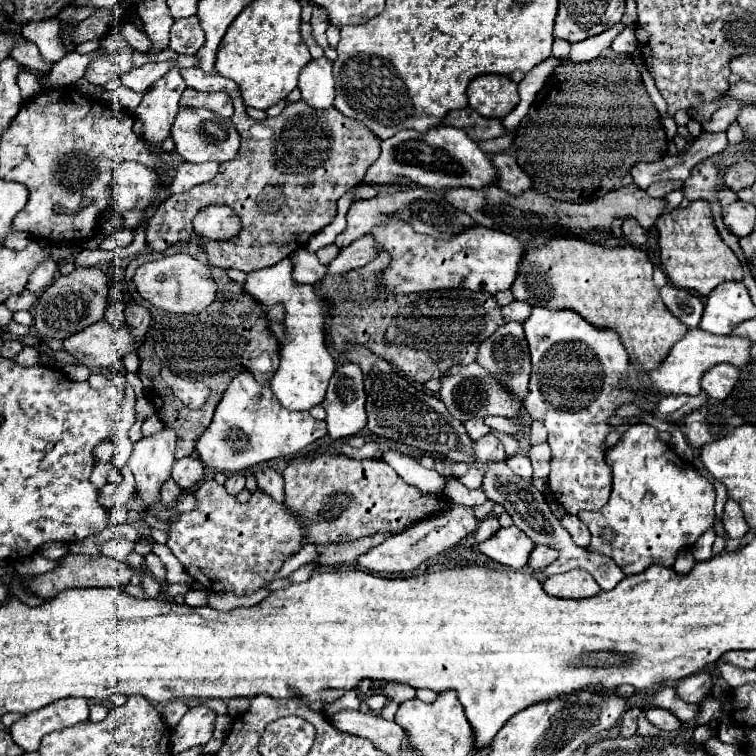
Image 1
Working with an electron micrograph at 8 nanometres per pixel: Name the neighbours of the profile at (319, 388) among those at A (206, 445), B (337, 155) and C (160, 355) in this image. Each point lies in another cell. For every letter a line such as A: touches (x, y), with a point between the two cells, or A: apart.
A: touches (282, 404)
B: touches (268, 266)
C: touches (278, 365)

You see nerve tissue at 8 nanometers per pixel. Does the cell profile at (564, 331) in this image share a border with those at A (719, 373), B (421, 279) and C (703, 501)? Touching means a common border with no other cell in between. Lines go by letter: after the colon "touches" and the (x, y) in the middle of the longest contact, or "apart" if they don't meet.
A: apart
B: apart
C: touches (611, 486)

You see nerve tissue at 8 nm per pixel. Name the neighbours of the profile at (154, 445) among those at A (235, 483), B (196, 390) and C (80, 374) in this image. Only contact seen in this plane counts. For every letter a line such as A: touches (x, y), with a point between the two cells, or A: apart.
A: apart
B: apart
C: apart

